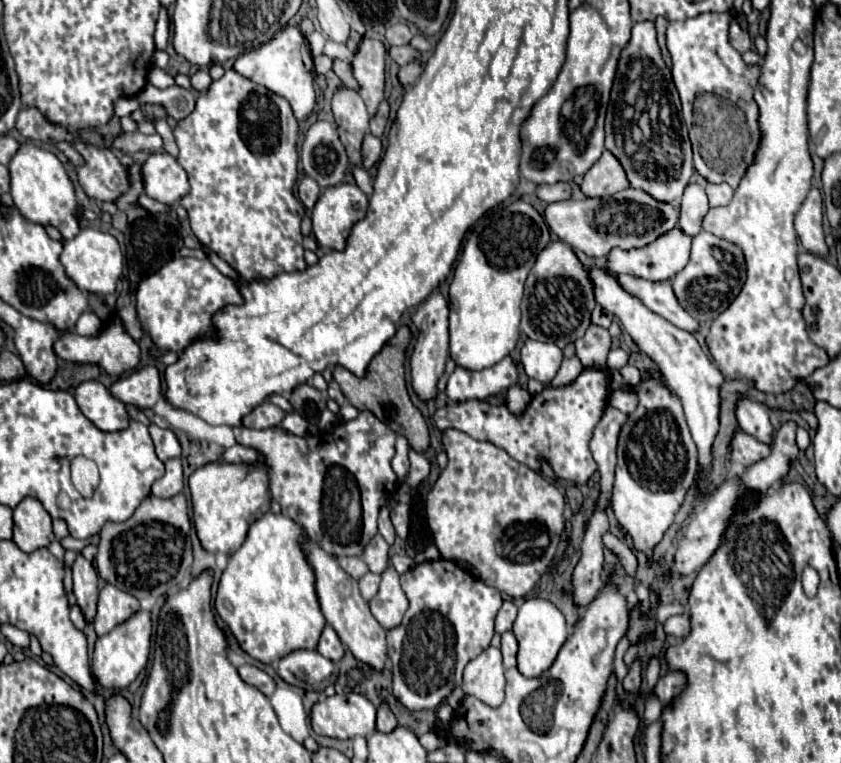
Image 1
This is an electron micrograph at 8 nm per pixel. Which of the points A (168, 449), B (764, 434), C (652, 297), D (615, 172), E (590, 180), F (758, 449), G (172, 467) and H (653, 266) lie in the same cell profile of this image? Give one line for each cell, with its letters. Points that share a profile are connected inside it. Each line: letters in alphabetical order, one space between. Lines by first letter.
A
B
C
D E
F
G
H

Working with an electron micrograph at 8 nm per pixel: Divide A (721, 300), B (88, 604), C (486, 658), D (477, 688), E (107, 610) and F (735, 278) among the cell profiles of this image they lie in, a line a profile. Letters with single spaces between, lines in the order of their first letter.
A F
B
C D
E

